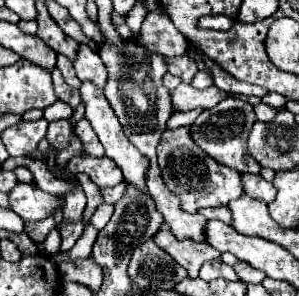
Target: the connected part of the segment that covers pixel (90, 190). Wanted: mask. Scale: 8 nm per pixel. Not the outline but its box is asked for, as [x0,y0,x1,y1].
[78,173,102,227]

